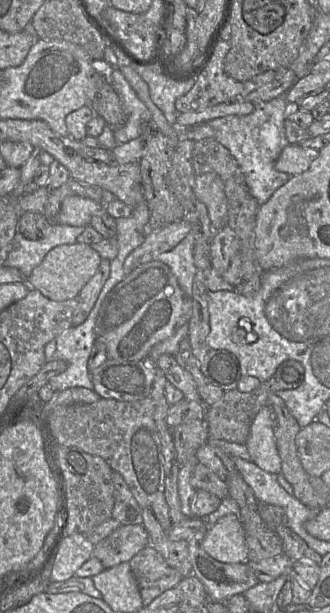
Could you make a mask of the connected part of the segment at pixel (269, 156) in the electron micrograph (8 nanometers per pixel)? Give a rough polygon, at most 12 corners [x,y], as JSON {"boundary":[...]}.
{"boundary":[[285,95],[179,127],[179,141],[211,138],[240,165],[262,205],[291,177],[275,169],[289,144]]}

